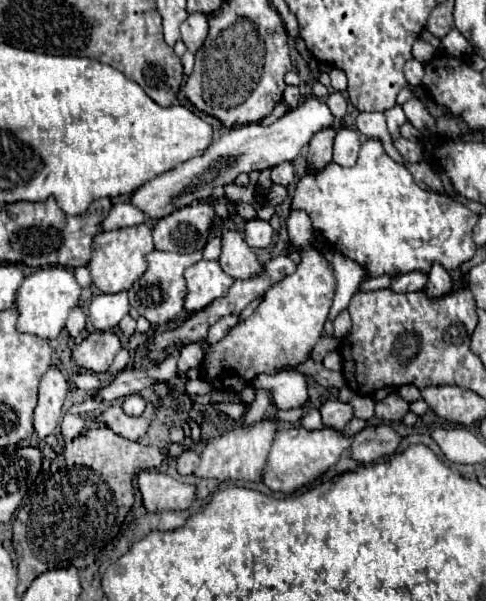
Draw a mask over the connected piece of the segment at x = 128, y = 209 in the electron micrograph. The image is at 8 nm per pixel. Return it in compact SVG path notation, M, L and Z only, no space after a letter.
M121 202L111 208L111 214L103 220L103 230L119 230L125 226L137 226L145 222L145 212L141 212L131 202Z

